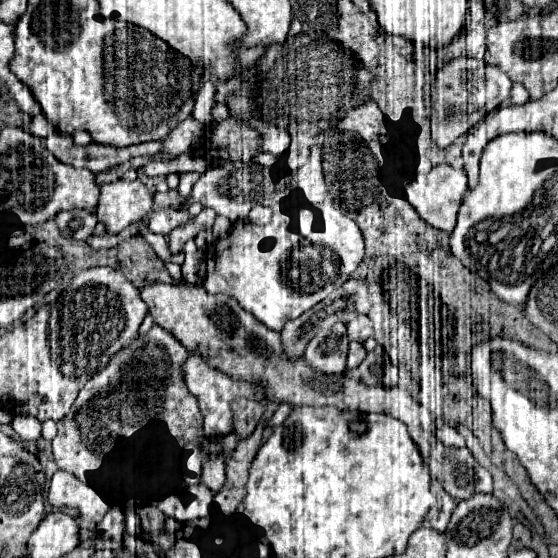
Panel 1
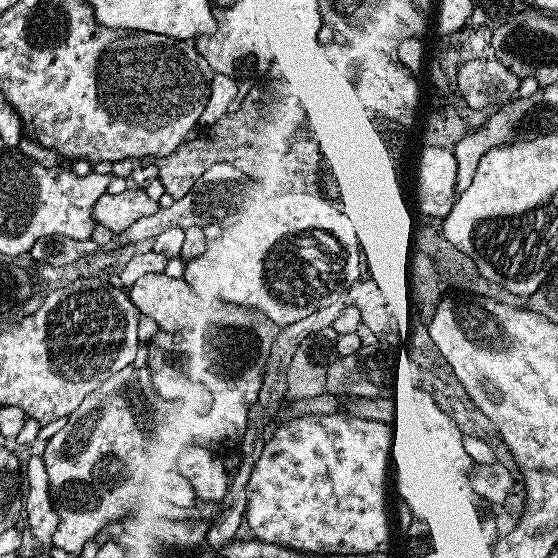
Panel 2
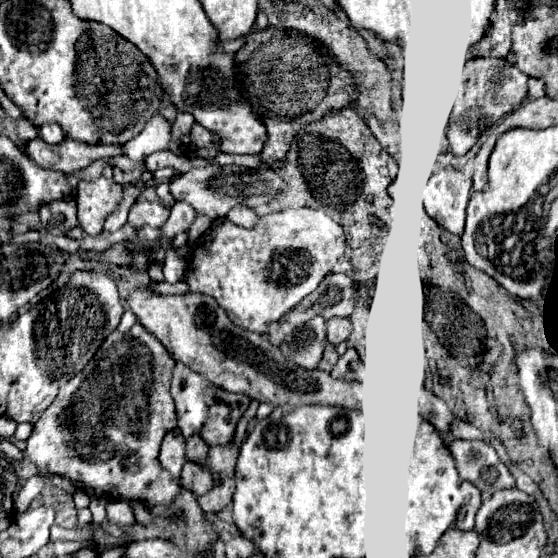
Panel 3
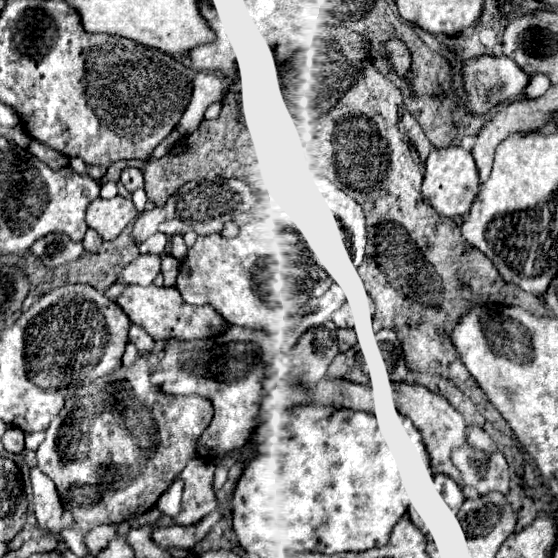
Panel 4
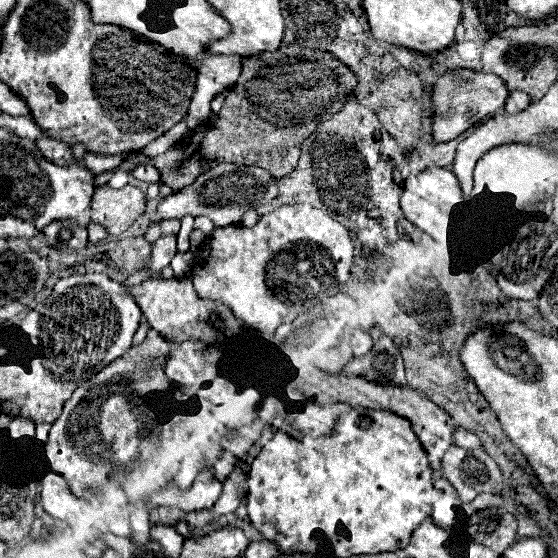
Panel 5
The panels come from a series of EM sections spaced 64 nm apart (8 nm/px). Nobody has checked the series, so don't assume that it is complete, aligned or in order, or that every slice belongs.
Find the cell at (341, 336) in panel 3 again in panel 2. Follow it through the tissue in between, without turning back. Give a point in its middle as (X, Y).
(350, 322)

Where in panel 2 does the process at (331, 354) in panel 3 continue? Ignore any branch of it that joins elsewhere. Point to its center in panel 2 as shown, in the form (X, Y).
(348, 344)

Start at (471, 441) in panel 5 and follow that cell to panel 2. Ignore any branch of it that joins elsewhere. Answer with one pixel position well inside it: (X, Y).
(479, 451)

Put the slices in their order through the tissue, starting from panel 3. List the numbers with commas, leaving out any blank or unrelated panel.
3, 1, 5, 4, 2

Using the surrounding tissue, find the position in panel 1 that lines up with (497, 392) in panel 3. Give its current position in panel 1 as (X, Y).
(466, 391)

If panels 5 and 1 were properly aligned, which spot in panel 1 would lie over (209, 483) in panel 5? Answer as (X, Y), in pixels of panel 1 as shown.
(203, 489)

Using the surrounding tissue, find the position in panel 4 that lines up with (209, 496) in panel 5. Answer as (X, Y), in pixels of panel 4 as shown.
(197, 512)

